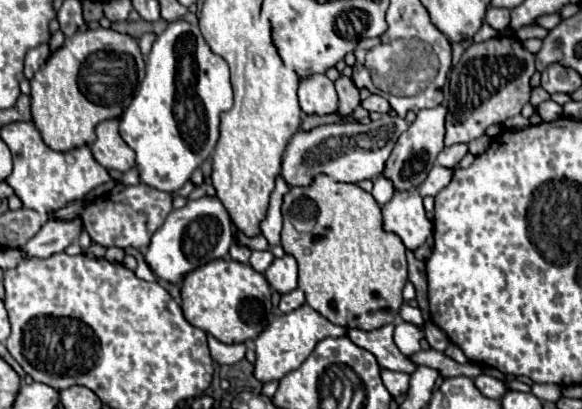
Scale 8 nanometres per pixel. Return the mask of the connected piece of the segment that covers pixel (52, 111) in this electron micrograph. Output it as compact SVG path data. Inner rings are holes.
M102 27L76 33L74 37L68 37L64 45L48 57L48 61L38 69L38 73L30 81L32 123L40 131L42 141L54 151L72 151L76 147L90 145L94 141L96 123L106 119L118 119L122 111L130 105L142 77L144 77L144 59L136 39Z

